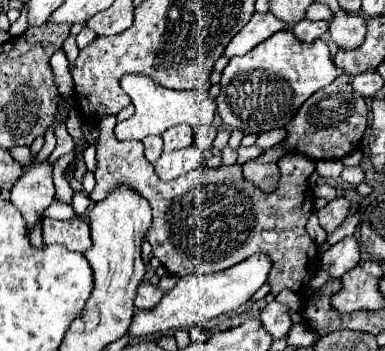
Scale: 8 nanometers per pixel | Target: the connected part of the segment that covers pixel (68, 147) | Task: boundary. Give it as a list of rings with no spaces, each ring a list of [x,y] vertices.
[[[67,116],[55,126],[55,138],[57,138],[57,146],[55,146],[55,150],[53,150],[53,154],[49,156],[49,160],[51,160],[51,164],[55,164],[57,162],[57,158],[59,156],[63,156],[63,154],[67,154],[67,152],[73,152],[73,140],[71,140],[71,136],[67,134],[67,130],[65,130],[65,120],[67,120]]]

